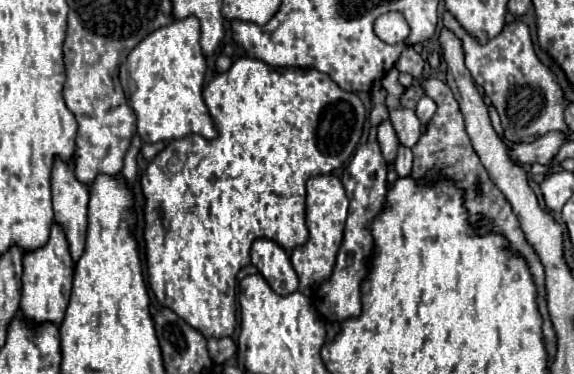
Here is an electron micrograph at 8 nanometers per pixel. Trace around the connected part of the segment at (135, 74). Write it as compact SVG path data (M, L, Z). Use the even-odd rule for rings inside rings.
M190 16L186 20L174 20L172 24L154 30L128 54L128 58L122 66L124 66L124 70L122 70L120 80L124 84L128 104L136 114L138 136L144 142L156 144L162 140L182 140L190 134L200 134L208 140L216 138L214 124L212 124L208 108L202 100L206 60L204 60L202 48L200 48L200 22L198 22L198 18Z

